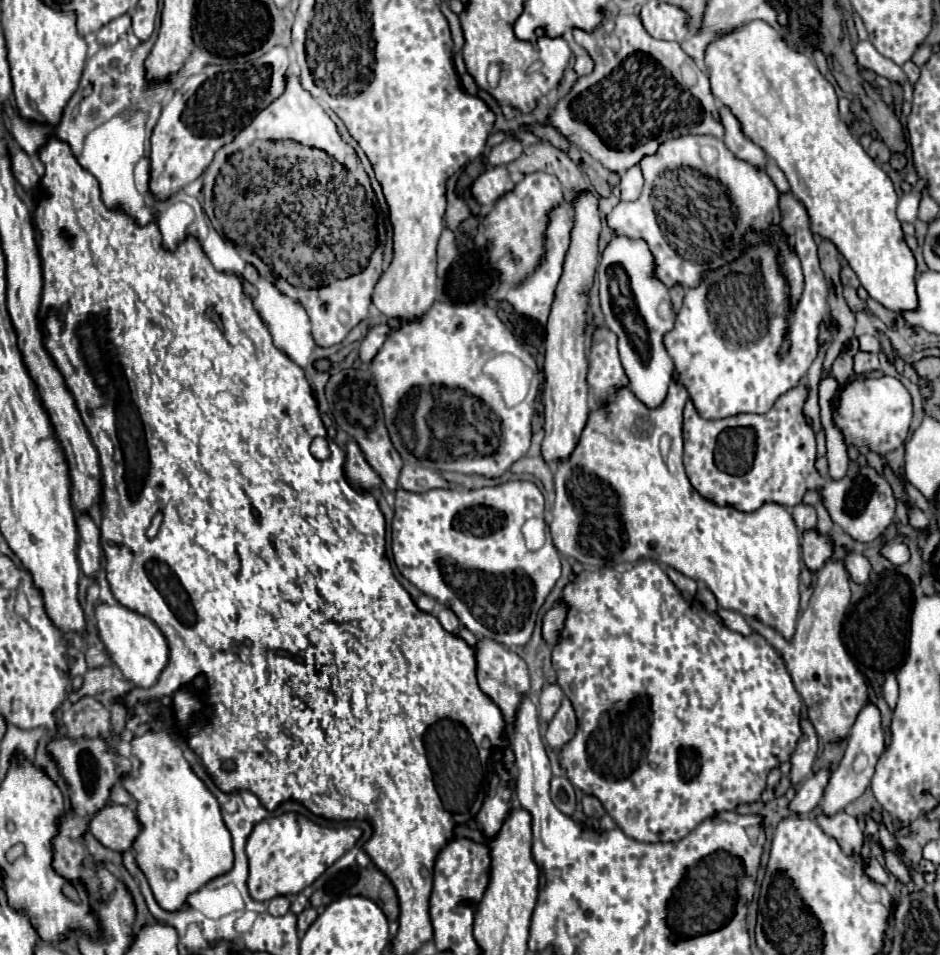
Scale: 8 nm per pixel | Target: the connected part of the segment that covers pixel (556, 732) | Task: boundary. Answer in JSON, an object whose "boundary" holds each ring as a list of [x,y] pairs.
{"boundary":[[[563,698],[561,708],[557,710],[555,718],[549,722],[549,730],[545,734],[547,744],[553,750],[559,750],[563,744],[567,744],[573,738],[575,728],[577,728],[577,720],[575,720],[573,706],[571,706],[571,702],[567,698]]]}

